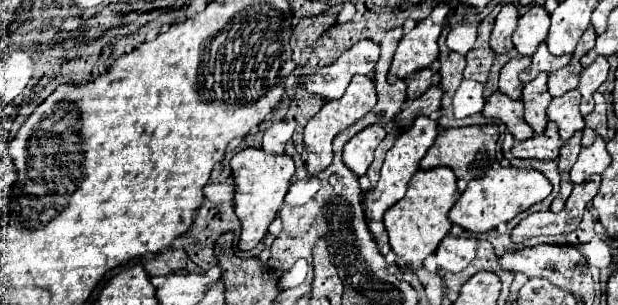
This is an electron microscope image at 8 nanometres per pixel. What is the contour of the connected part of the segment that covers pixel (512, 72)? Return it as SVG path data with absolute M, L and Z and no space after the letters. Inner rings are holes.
M515 57L507 65L503 65L501 77L499 77L499 91L505 93L505 95L509 95L511 99L521 99L523 85L519 81L519 73L523 69L527 69L529 63L531 63L529 57Z

